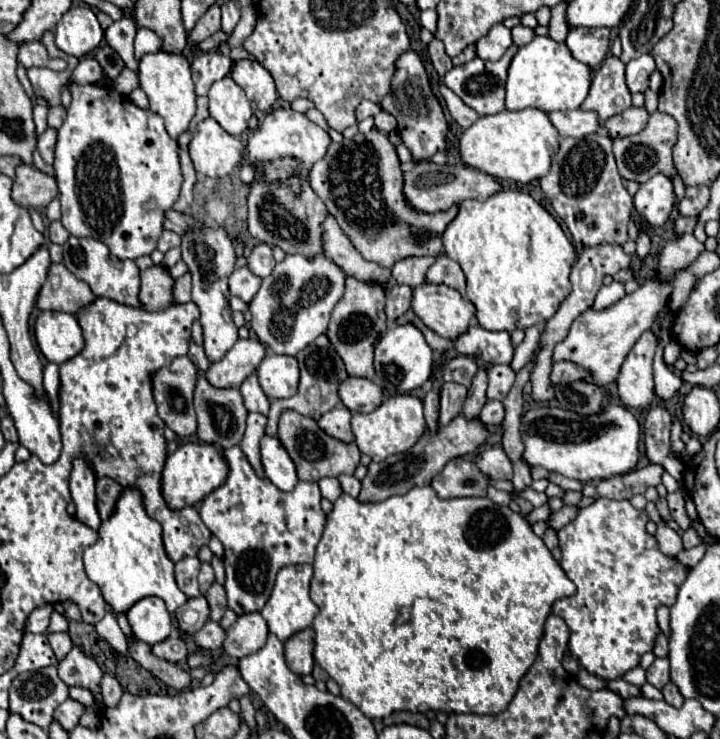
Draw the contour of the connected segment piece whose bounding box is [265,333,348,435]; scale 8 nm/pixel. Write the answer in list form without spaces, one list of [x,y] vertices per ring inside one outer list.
[[[322,333],[320,337],[316,337],[316,341],[312,345],[308,345],[306,349],[302,349],[296,355],[298,363],[300,363],[300,387],[298,393],[290,399],[280,399],[278,405],[270,407],[268,413],[268,423],[266,423],[265,433],[268,435],[276,435],[276,425],[278,425],[278,417],[282,413],[282,409],[292,409],[304,417],[312,417],[318,419],[320,415],[324,415],[326,411],[330,411],[332,407],[336,407],[340,403],[338,399],[338,385],[348,377],[344,363],[340,359],[340,355],[336,353],[336,349],[332,349],[332,343],[328,341],[326,333]]]

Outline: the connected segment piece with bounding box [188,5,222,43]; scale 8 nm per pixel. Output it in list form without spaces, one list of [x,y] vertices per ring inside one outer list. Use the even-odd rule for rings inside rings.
[[[212,5],[212,7],[198,19],[196,27],[190,31],[188,37],[190,37],[194,43],[200,43],[200,41],[204,41],[206,37],[214,35],[216,31],[220,31],[220,21],[222,21],[222,17],[220,17],[220,7],[218,7],[218,5]]]

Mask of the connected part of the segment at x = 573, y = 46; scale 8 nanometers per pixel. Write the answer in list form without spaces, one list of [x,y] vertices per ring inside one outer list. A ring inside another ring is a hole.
[[[572,27],[566,37],[566,45],[572,51],[572,55],[586,63],[588,67],[598,67],[606,53],[610,43],[610,29],[588,29],[588,27]]]

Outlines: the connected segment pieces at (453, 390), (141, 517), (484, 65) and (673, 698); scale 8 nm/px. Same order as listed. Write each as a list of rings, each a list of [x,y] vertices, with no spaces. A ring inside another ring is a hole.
[[[442,383],[440,387],[440,425],[448,425],[456,415],[462,413],[468,389],[460,383]]]
[[[122,487],[112,515],[98,529],[98,541],[84,551],[84,567],[86,567],[88,577],[100,587],[100,591],[102,591],[102,595],[104,595],[104,599],[110,605],[114,615],[126,613],[138,599],[148,597],[148,595],[156,595],[156,597],[164,599],[172,619],[174,619],[174,611],[186,603],[186,595],[178,589],[178,585],[174,581],[174,563],[166,557],[164,545],[162,545],[162,527],[158,521],[148,517],[140,489]]]
[[[514,43],[502,59],[498,61],[484,61],[480,57],[472,59],[470,63],[464,63],[460,67],[454,67],[450,69],[446,75],[444,75],[444,83],[468,105],[472,107],[478,115],[492,115],[492,113],[498,113],[504,109],[504,85],[506,85],[506,77],[508,77],[508,65],[512,61],[512,57],[516,55],[518,51],[518,45]]]
[[[670,681],[668,685],[664,685],[662,693],[664,693],[664,701],[666,701],[666,703],[670,703],[672,707],[680,707],[680,705],[684,703],[684,697],[682,697],[682,693],[676,689],[676,685],[674,685],[672,681]]]

